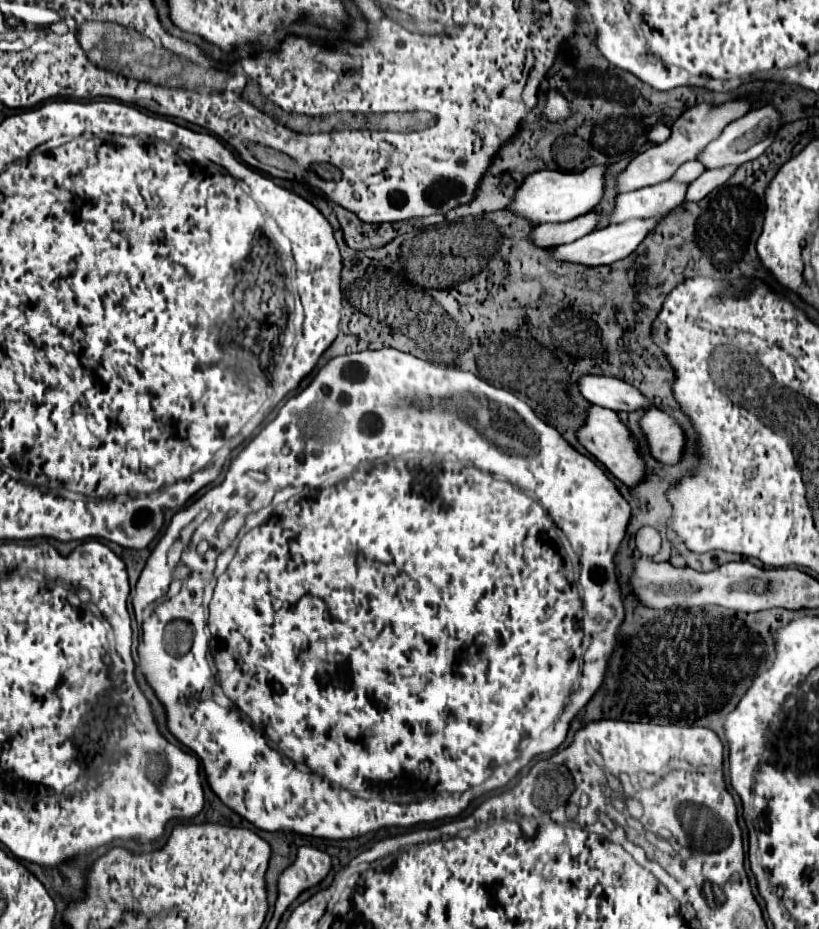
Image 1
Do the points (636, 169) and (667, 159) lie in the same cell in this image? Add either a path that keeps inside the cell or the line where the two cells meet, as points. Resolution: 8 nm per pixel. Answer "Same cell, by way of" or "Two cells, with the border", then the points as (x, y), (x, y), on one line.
Same cell, by way of (661, 153)

